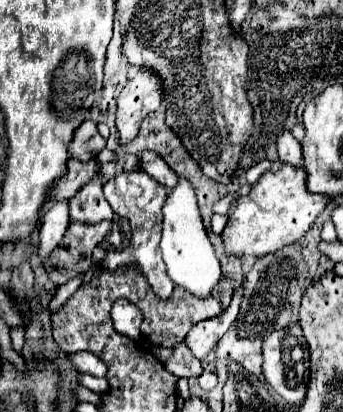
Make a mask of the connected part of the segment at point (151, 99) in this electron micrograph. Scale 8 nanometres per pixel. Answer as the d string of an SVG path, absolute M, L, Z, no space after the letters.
M129 69L127 85L117 97L115 127L119 133L119 145L127 145L139 133L141 121L155 109L163 109L161 81L151 71Z

